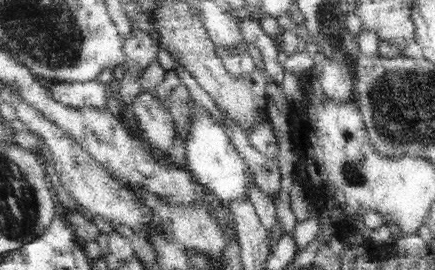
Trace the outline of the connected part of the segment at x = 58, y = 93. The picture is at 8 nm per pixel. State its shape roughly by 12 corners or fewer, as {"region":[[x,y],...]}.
{"region":[[97,79],[47,86],[65,105],[105,108],[109,86]]}

